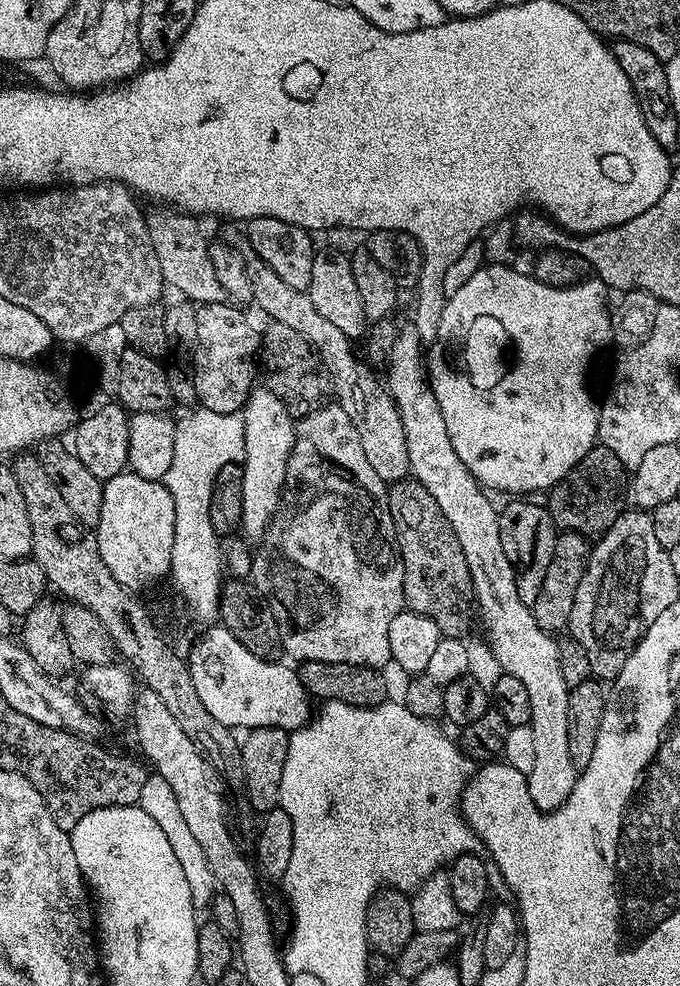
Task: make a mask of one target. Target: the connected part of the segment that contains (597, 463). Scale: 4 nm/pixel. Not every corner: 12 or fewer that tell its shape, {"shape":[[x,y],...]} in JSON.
{"shape":[[594,446],[547,493],[563,531],[599,537],[625,511],[629,469]]}

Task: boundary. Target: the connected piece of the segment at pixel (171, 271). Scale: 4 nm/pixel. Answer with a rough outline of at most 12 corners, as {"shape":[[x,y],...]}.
{"shape":[[179,210],[146,219],[161,278],[193,305],[226,297],[201,221]]}

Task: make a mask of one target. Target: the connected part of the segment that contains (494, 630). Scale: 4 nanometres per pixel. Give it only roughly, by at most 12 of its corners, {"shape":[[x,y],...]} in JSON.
{"shape":[[405,326],[386,355],[411,475],[457,532],[492,652],[530,694],[542,812],[568,801],[558,640],[518,598],[500,513],[464,468]]}

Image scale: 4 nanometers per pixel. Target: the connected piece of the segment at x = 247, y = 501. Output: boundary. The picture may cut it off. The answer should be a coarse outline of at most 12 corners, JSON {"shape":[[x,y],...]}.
{"shape":[[266,386],[244,417],[242,522],[259,541],[280,507],[296,424]]}

